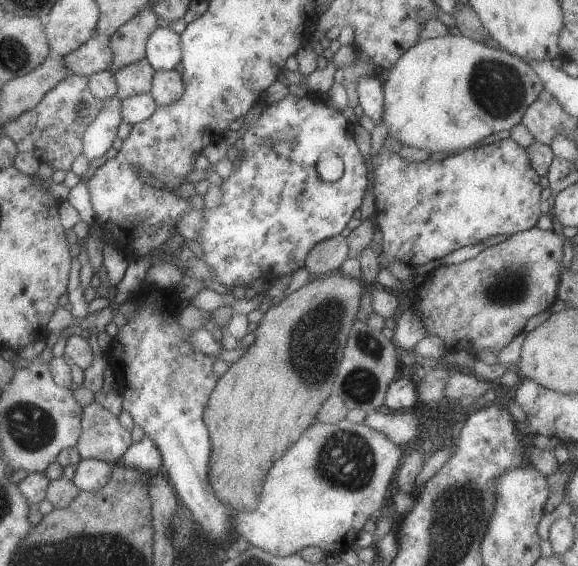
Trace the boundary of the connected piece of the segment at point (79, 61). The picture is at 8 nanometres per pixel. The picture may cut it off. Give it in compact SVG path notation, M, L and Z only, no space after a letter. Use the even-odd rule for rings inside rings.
M90 37L75 51L65 54L61 61L70 75L89 77L92 73L110 70L111 56L107 43L97 42Z

